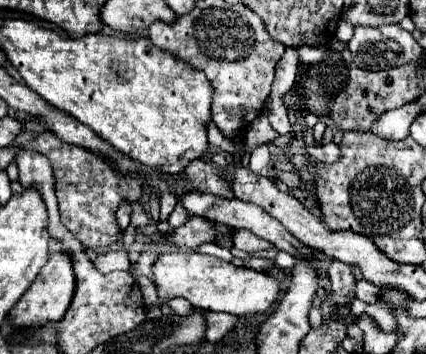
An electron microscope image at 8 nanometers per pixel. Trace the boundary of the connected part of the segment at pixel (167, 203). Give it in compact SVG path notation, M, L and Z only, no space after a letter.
M159 180L159 196L161 196L161 214L159 214L159 220L167 222L169 214L173 212L175 204L177 204L177 198L169 192L169 188L167 188L167 184L163 180Z

